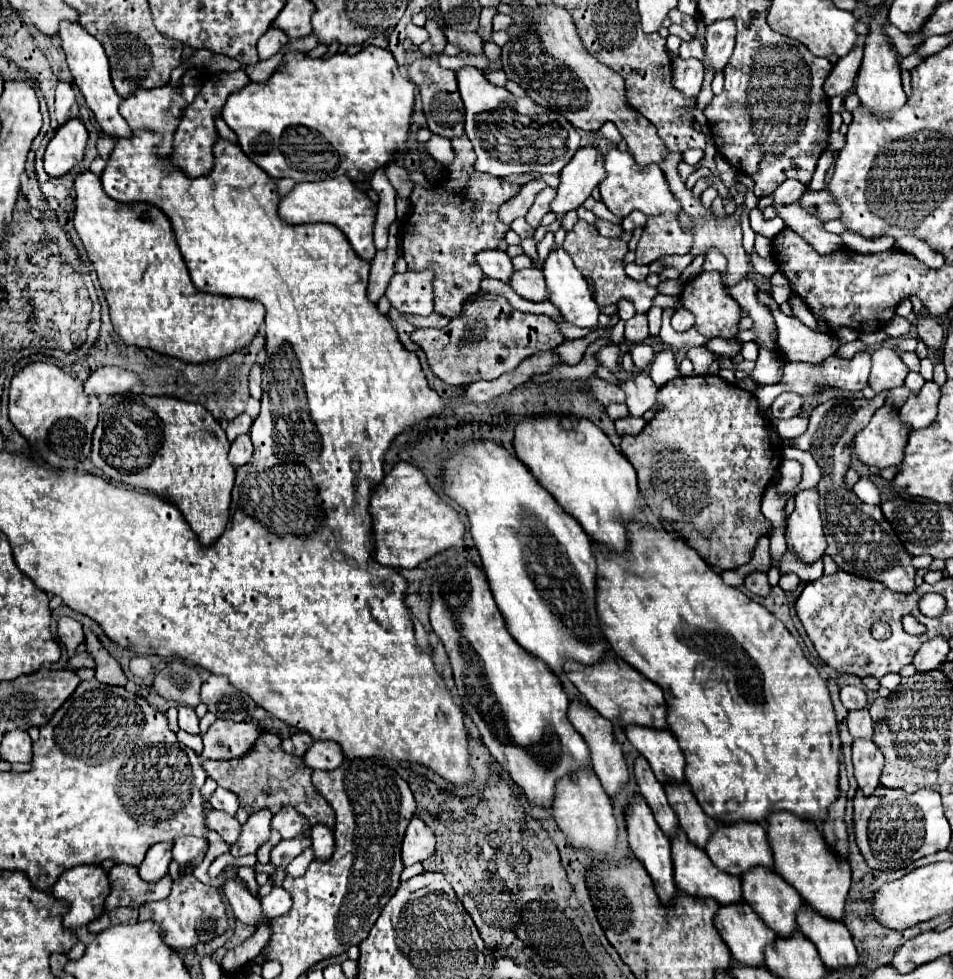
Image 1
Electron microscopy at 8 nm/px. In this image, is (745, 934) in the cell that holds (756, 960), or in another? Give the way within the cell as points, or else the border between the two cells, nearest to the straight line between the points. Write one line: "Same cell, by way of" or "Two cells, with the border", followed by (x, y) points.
Same cell, by way of (752, 946)

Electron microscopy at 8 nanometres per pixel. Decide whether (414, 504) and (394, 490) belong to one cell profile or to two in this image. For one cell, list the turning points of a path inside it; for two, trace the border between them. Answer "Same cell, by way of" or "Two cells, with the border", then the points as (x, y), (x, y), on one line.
Same cell, by way of (411, 507)

